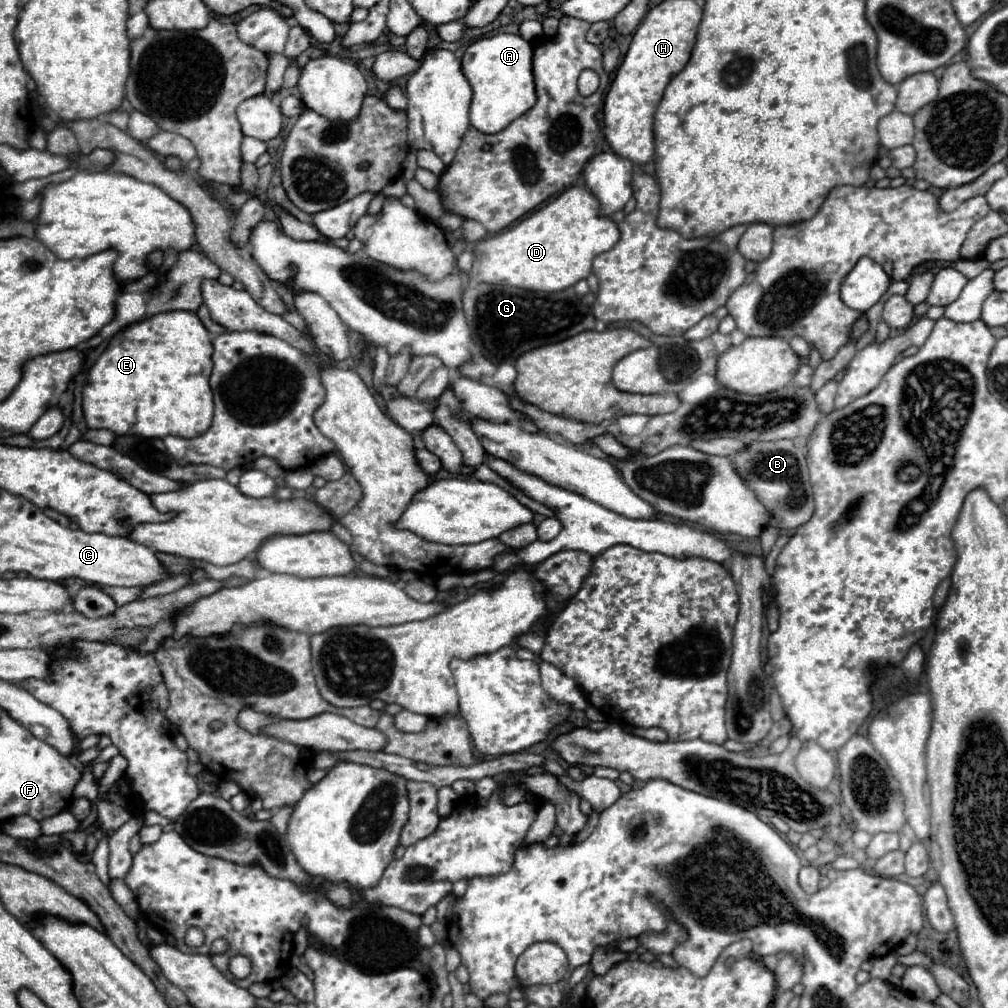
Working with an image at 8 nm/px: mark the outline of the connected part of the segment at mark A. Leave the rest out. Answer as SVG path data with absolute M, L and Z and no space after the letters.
M497 34L483 38L465 50L461 68L473 88L473 100L469 108L469 120L473 128L483 134L497 134L537 102L531 60L533 48L519 34Z

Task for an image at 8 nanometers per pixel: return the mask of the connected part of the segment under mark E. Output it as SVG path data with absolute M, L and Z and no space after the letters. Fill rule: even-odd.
M173 310L173 312L163 312L163 314L155 314L151 318L139 320L133 326L125 326L119 334L115 334L105 352L97 358L97 362L91 366L89 376L87 376L87 384L83 388L83 418L87 428L107 428L115 434L137 434L143 438L165 438L167 434L179 434L183 438L191 438L191 434L203 434L203 430L207 430L207 426L211 426L211 414L213 414L213 402L211 402L211 388L207 386L207 378L211 376L211 336L205 330L205 326L201 324L199 316L195 312L189 310Z

